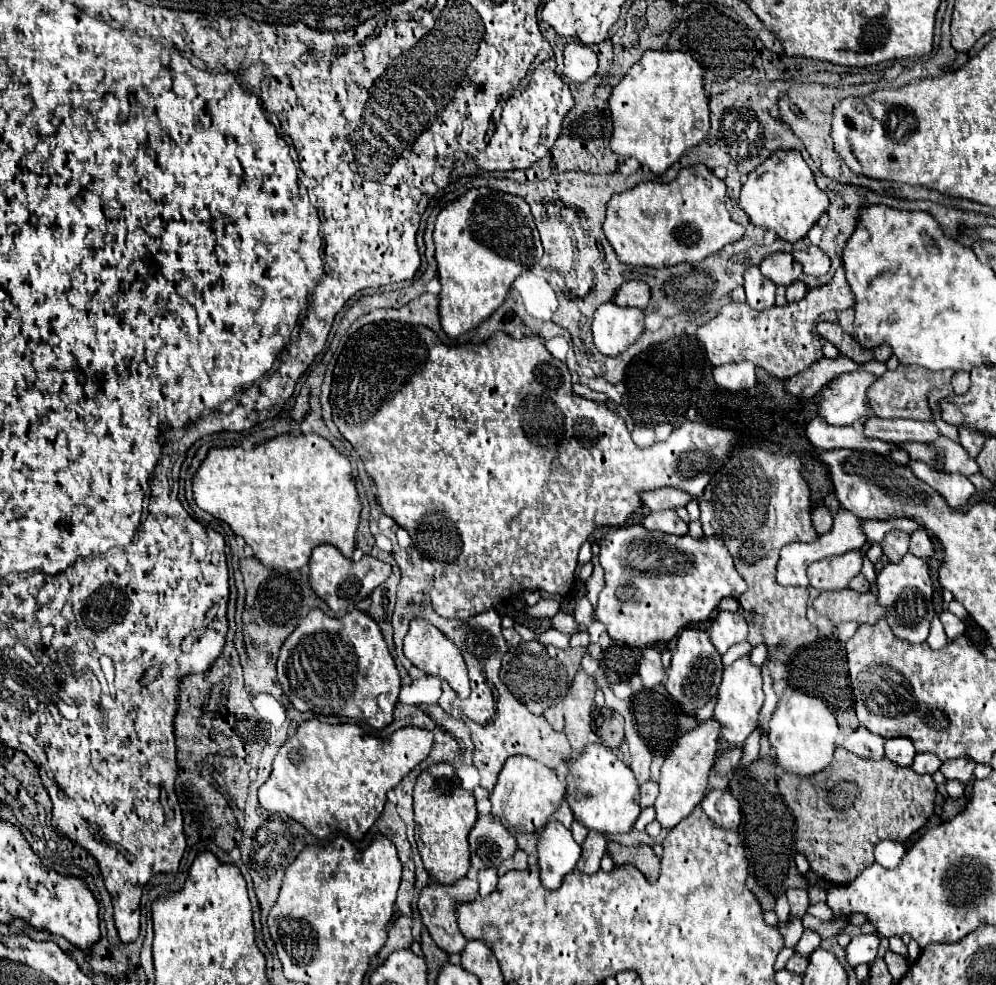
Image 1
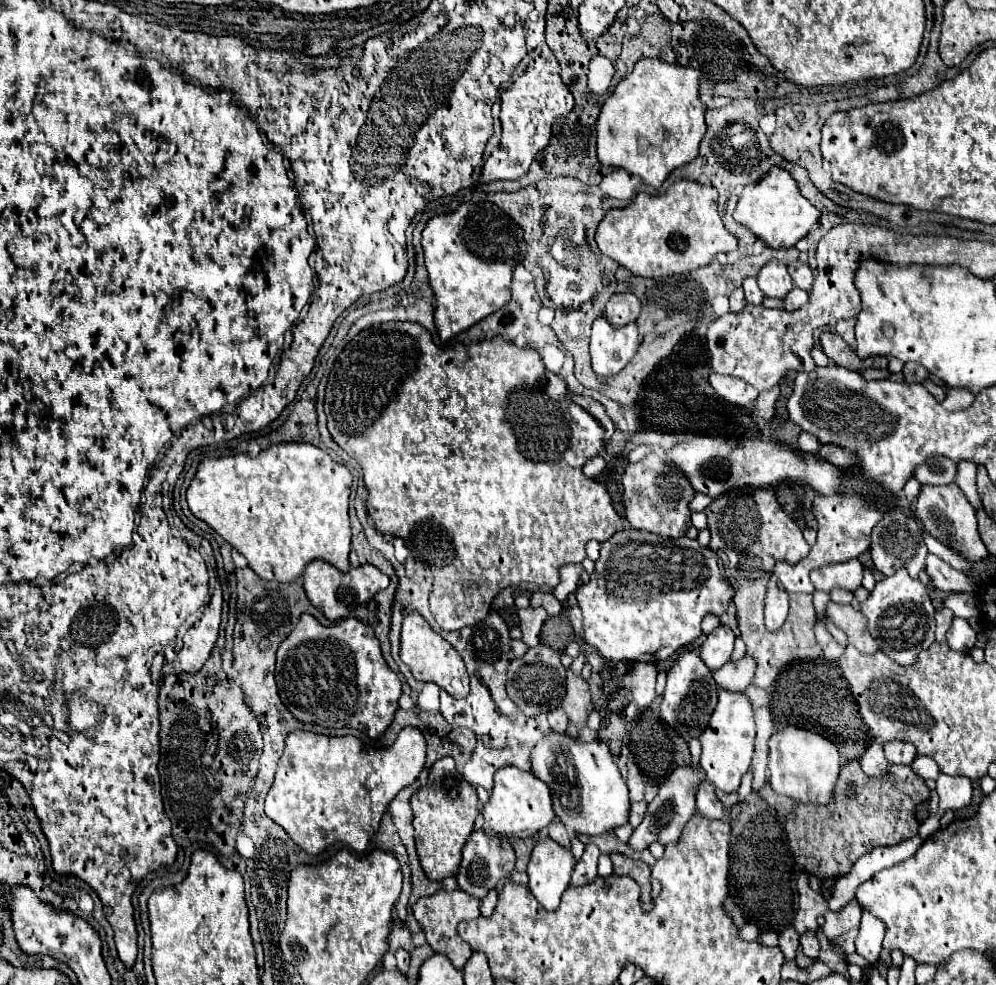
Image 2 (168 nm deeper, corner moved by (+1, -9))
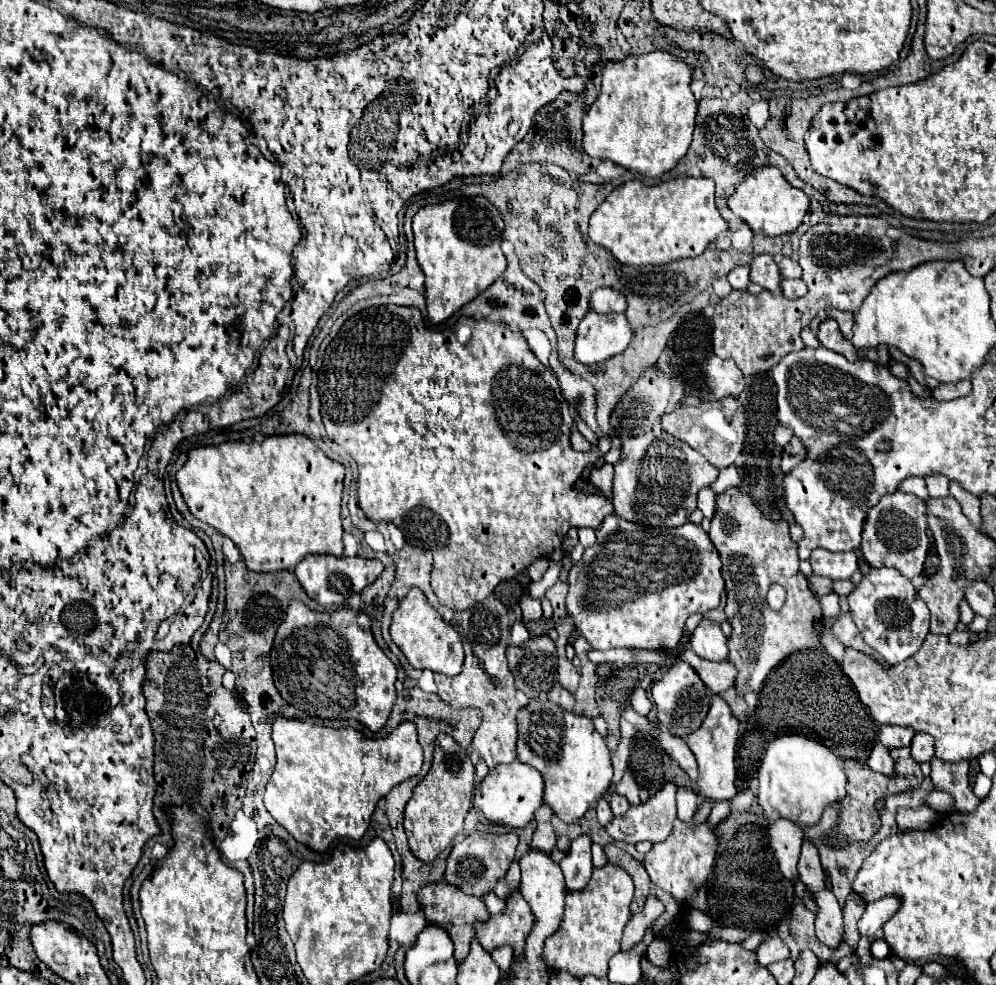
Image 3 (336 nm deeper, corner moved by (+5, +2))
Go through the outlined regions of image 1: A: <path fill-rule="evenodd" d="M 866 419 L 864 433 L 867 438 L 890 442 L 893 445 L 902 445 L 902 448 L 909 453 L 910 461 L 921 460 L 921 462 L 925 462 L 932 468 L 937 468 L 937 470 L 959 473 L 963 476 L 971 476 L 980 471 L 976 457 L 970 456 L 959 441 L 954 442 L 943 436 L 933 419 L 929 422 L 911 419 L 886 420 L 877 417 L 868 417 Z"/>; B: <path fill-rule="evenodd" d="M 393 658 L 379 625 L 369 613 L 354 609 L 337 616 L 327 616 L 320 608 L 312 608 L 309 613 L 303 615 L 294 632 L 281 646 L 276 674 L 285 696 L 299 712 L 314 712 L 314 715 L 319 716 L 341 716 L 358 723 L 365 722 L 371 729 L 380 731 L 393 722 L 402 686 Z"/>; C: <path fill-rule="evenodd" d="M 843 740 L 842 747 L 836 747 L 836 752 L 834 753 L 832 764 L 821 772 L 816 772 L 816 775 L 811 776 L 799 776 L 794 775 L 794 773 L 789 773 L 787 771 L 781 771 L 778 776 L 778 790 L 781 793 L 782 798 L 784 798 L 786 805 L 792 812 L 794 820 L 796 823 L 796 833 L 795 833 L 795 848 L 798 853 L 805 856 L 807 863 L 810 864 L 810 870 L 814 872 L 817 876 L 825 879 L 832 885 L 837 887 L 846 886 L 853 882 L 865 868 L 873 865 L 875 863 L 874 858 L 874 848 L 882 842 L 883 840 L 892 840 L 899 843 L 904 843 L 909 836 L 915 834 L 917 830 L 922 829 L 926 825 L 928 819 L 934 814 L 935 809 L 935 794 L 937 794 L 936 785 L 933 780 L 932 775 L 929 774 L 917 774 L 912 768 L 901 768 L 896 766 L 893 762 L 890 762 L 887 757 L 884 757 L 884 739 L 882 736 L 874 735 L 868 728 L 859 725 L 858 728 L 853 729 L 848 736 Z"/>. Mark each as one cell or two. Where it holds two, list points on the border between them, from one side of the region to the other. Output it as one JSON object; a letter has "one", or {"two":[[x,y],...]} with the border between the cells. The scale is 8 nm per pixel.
{"A":{"two":[[941,435],[930,443],[913,441],[901,444]]},"B":"one","C":{"two":[[841,747],[845,747],[861,757],[883,757]]}}

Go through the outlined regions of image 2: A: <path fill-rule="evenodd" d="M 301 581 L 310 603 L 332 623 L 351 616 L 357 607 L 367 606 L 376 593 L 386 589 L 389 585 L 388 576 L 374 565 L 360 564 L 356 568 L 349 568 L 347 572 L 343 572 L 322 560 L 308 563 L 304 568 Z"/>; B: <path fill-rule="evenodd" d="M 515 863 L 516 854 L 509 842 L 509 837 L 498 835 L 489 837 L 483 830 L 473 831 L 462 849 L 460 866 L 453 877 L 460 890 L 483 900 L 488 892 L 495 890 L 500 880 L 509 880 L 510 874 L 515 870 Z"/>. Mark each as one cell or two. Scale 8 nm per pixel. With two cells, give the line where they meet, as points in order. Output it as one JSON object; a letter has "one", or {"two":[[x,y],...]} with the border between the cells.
{"A":"one","B":"one"}

